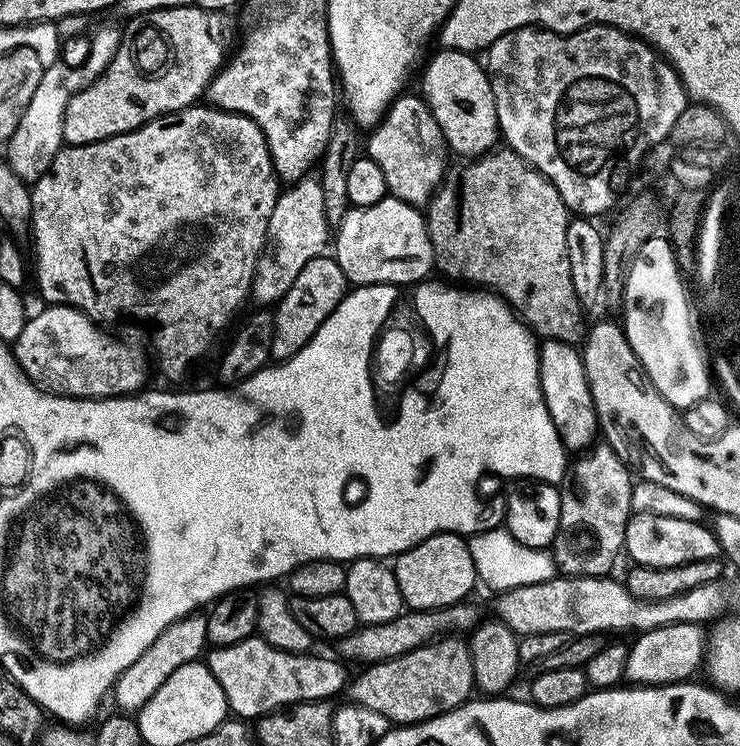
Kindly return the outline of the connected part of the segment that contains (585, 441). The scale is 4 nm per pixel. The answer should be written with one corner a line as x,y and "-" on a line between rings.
547,341
540,350
540,381
548,413
565,449
572,454
587,453
597,443
601,430
581,349
575,344

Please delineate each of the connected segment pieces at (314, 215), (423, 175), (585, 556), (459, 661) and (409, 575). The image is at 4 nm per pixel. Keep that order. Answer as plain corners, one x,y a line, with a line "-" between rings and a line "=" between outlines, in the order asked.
305,178
281,191
280,200
274,206
268,231
268,247
260,256
256,267
256,280
252,284
251,299
260,303
257,305
279,304
282,297
290,290
290,286
294,286
298,274
302,274
302,270
306,270
306,266
314,262
314,258
329,251
334,228
327,220
321,181
312,179
=
401,95
400,99
388,109
388,115
384,117
383,124
371,133
372,141
369,144
367,141
366,152
371,160
382,168
386,186
395,199
413,206
427,206
431,204
432,197
443,185
450,171
450,165
448,165
450,149
427,103
419,95
416,95
417,97
408,95
=
607,442
595,445
583,458
571,465
570,475
563,485
560,497
562,498
562,522
560,533
554,545
554,559
557,569
565,577
579,578
581,576
607,577
608,572
616,564
616,559
625,551
626,530
632,521
632,492
634,476
627,464
620,459
619,454
=
456,634
437,638
431,644
422,646
410,654
399,656
396,660
386,660
382,664
373,664
365,667
361,672
364,673
357,680
355,677
350,688
350,693
352,692
353,698
356,699
353,701
361,708
376,712
385,721
393,720
391,723
396,726
425,724
428,720
458,710
463,704
469,703
477,691
472,645
467,639
=
450,532
440,536
431,536
409,552
403,552
394,564
394,571
398,578
398,586
402,586
402,598
405,605
414,612
435,612
438,608
453,608
456,604
463,604
475,588
478,588
478,577
474,558
470,554
468,540

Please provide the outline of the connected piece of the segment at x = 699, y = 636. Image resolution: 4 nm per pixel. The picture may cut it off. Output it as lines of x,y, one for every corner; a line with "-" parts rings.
675,624
674,626
662,627
656,631
645,632
642,635
639,635
635,640
637,640
634,646
631,645
628,653
628,660
626,666
625,679
630,681
633,685
643,686
643,687
664,687
670,684
681,684
687,683
690,679
693,679
693,676
696,670
700,667
703,667
703,664
706,660
706,636
702,634
703,629
697,624

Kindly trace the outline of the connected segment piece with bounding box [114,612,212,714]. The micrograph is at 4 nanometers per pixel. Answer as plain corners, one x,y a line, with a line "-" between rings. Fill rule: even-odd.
196,612
189,617
183,618
176,624
172,624
156,640
154,646
150,648
134,664
134,666
127,669
121,676
114,692
116,702
120,706
127,709
125,711
130,714
139,713
152,700
154,694
158,692
166,684
178,670
184,665
197,663
203,657
203,650
210,640
210,633
212,629
211,621
205,613

